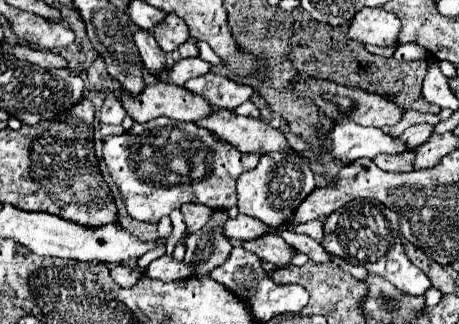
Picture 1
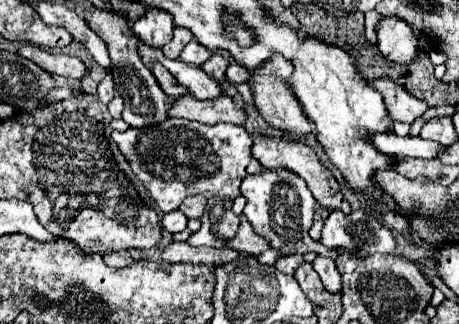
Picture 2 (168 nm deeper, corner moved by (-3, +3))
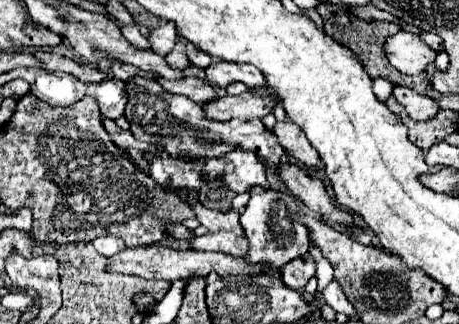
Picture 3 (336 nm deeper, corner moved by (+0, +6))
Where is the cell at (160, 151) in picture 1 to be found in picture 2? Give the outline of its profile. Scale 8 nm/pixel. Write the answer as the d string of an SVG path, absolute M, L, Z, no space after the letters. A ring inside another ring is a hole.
M167 119L163 125L143 127L143 129L127 129L123 133L113 131L113 141L121 149L121 153L131 163L133 173L147 185L151 197L155 199L161 213L175 211L185 197L189 195L203 195L203 197L229 197L235 199L241 195L241 181L247 175L255 175L263 171L263 165L251 155L253 139L247 135L243 127L217 123L217 125L203 125L197 121L187 119Z

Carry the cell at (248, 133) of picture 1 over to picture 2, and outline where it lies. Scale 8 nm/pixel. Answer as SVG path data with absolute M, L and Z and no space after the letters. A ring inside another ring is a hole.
M253 135L253 157L257 157L257 161L265 167L265 169L289 169L293 173L297 173L301 179L305 179L309 191L313 193L313 197L317 199L317 203L323 209L339 209L339 211L349 211L343 203L343 195L339 193L339 185L335 181L335 177L331 175L331 171L319 161L319 157L303 143L295 143L289 139L267 139L263 135Z

